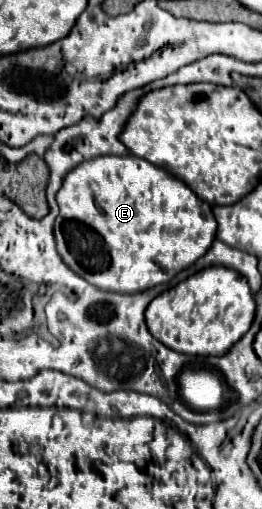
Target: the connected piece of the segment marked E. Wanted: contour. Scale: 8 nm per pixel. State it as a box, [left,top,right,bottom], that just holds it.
[54,156,214,292]

